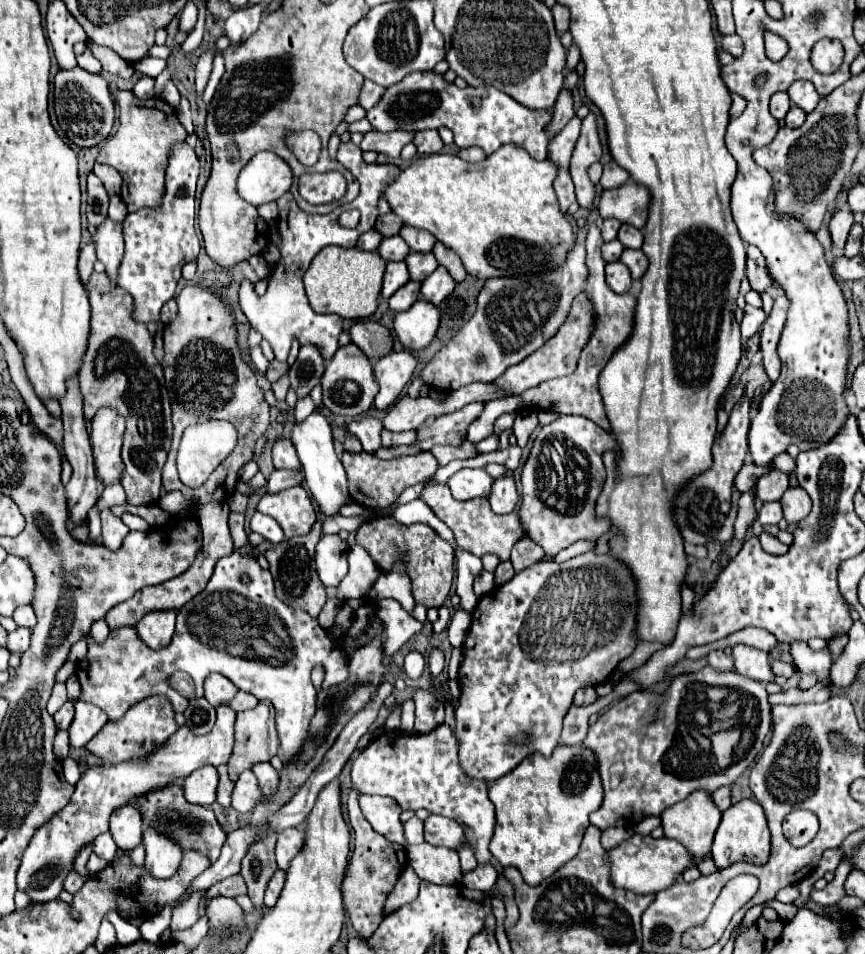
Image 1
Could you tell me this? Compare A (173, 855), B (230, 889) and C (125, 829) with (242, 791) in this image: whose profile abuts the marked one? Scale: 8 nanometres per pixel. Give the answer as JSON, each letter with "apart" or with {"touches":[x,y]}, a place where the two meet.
{"A":"apart","B":"apart","C":"apart"}

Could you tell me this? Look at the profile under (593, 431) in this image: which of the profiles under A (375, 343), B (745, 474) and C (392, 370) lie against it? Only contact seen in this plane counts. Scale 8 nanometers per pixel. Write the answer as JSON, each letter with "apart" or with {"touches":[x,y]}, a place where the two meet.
{"A":"apart","B":"apart","C":"apart"}

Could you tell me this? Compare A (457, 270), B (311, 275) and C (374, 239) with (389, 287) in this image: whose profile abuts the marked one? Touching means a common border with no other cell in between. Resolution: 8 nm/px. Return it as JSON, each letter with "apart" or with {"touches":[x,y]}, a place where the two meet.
{"A":"apart","B":{"touches":[382,278]},"C":"apart"}

